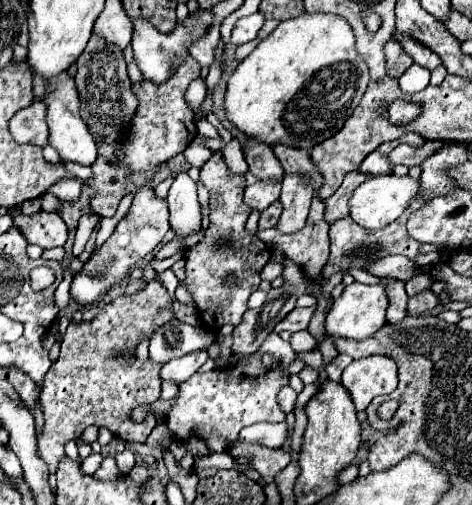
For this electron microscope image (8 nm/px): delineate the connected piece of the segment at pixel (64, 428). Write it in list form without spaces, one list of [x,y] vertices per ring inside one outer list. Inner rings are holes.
[[[150,281],[134,295],[122,295],[110,301],[90,323],[70,323],[60,357],[48,369],[42,381],[40,405],[44,413],[44,431],[38,433],[38,453],[48,463],[50,473],[56,473],[64,457],[64,445],[76,441],[90,427],[106,427],[124,441],[146,441],[156,421],[134,423],[130,413],[134,407],[152,403],[160,397],[160,363],[138,363],[134,351],[144,339],[152,339],[168,319],[174,317],[168,289]]]

